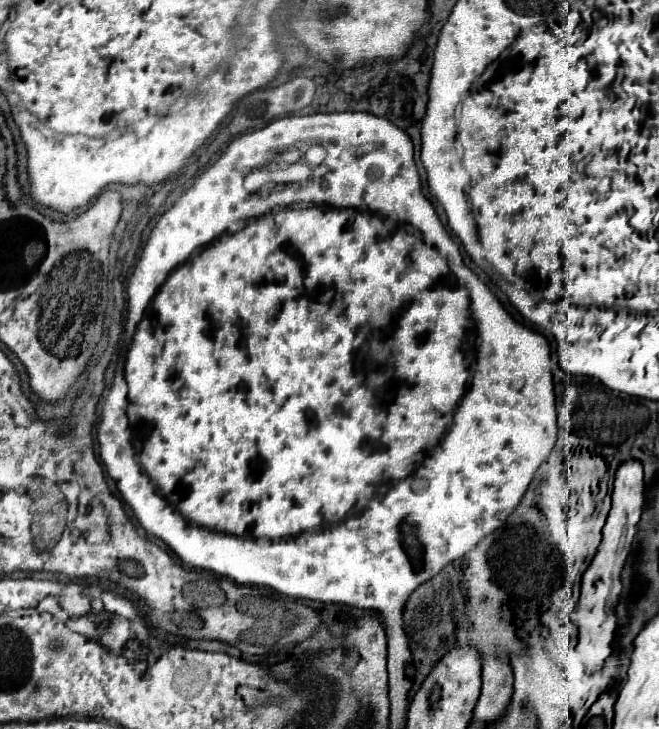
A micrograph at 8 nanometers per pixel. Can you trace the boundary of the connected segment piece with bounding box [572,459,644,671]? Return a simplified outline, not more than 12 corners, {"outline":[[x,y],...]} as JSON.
{"outline":[[642,463],[616,469],[602,547],[582,577],[578,653],[612,653],[620,571],[642,511]]}

